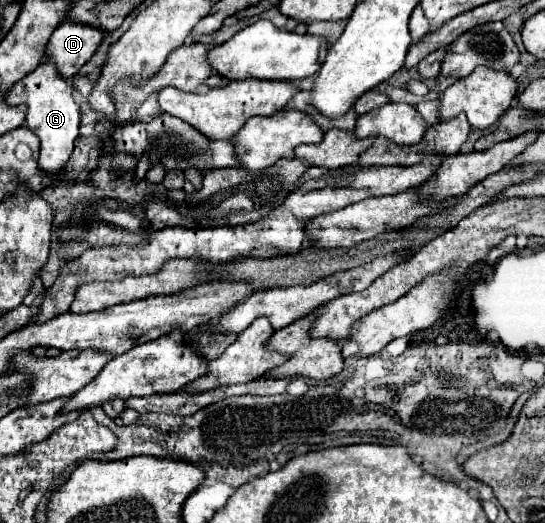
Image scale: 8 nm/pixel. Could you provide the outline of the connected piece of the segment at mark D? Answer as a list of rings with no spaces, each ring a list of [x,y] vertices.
[[[66,20],[50,38],[48,60],[58,66],[62,78],[72,78],[94,56],[104,36],[106,32],[96,26]]]

